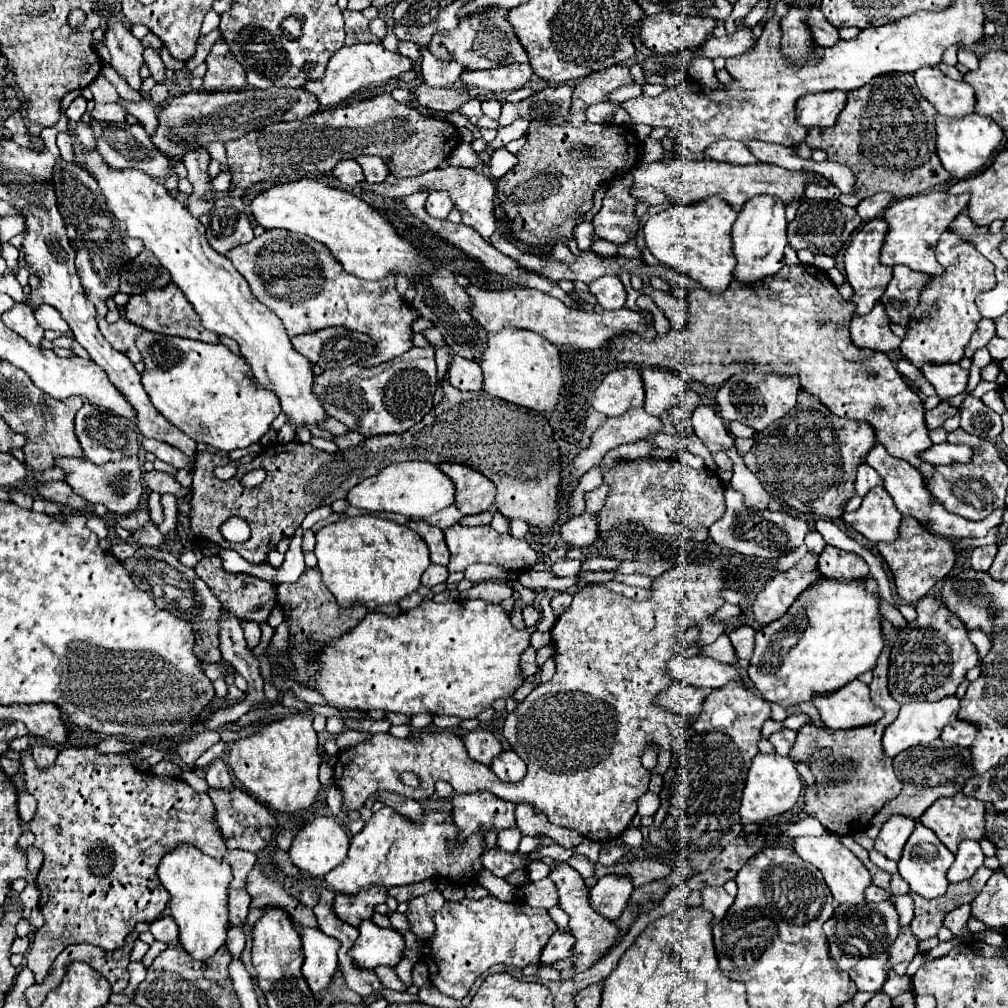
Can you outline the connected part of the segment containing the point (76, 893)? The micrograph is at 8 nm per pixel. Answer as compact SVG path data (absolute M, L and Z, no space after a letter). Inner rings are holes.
M67 747L55 759L55 765L39 769L29 751L21 751L21 765L27 779L27 791L37 799L37 815L29 823L35 835L33 847L43 853L43 865L35 879L41 901L39 909L45 925L37 931L27 955L27 967L41 983L55 957L73 943L89 943L101 949L117 949L139 921L155 921L167 901L169 891L157 879L161 857L177 843L191 843L199 851L223 859L227 847L213 825L215 807L207 793L197 793L181 777L159 777L151 771L139 771L127 755L101 755L95 747ZM55 825L59 831L55 833Z

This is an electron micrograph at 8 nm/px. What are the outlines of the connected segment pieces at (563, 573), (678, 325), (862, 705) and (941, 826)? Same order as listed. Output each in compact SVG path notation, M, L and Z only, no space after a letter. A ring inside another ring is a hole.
M559 559L551 565L551 571L555 577L571 577L581 571L581 561L579 559Z
M643 285L641 287L641 293L643 295L649 295L653 299L653 303L665 313L665 317L671 323L671 329L675 329L675 331L687 329L687 305L681 299L677 299L669 291L653 289L651 285Z
M859 679L841 687L839 693L813 699L813 705L819 709L821 721L829 729L865 727L873 725L885 715L883 709L873 705L869 697L869 687Z
M959 791L955 797L935 801L935 805L923 813L921 823L933 829L951 853L957 853L957 847L963 839L983 839L985 805L979 799L965 797Z

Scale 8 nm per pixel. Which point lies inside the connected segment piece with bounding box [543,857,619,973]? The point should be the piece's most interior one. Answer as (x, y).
(594, 936)

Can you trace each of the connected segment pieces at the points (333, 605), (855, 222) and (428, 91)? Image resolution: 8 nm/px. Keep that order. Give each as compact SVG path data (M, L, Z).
M319 569L303 571L303 577L299 577L299 581L295 583L279 583L277 601L285 621L289 623L289 655L295 669L293 679L299 685L309 687L307 681L311 681L311 677L315 677L315 673L319 671L317 655L323 651L323 647L343 637L343 633L349 633L367 615L367 609L363 605L341 607L323 585Z
M805 199L799 209L795 219L787 225L787 235L789 243L793 249L809 249L815 255L829 255L837 257L847 243L851 241L851 235L859 227L861 217L857 215L855 207L845 207L839 201L817 201L817 199Z
M427 85L413 87L413 93L419 99L419 105L431 107L437 111L447 111L447 113L455 111L457 107L461 107L463 103L473 99L463 89L435 89L435 87L427 87Z

